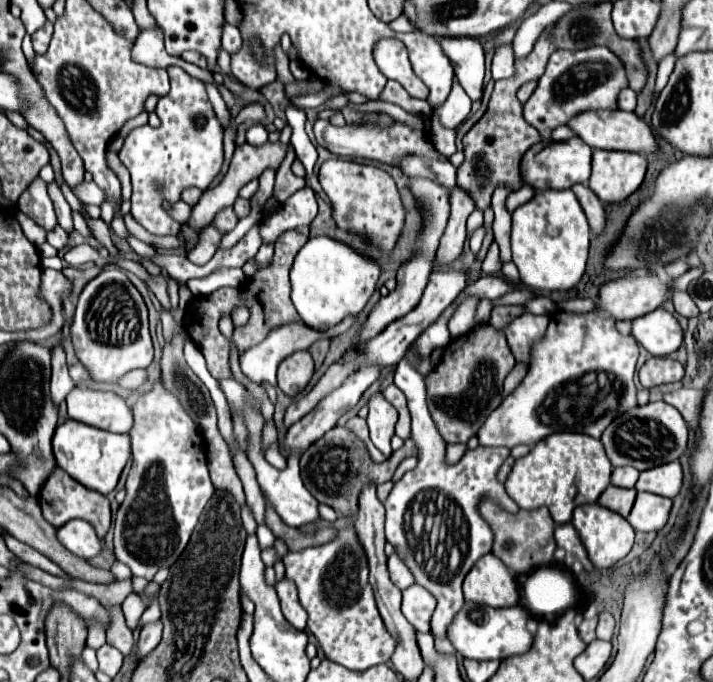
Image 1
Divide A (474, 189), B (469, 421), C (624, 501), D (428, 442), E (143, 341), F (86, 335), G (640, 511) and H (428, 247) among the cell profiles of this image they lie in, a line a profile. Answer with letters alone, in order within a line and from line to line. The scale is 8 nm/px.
A
B
C
D
E F
G
H

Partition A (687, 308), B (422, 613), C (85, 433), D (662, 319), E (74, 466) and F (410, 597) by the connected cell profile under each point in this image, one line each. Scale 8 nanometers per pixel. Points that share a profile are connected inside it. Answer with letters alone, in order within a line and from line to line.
A
B F
C E
D

